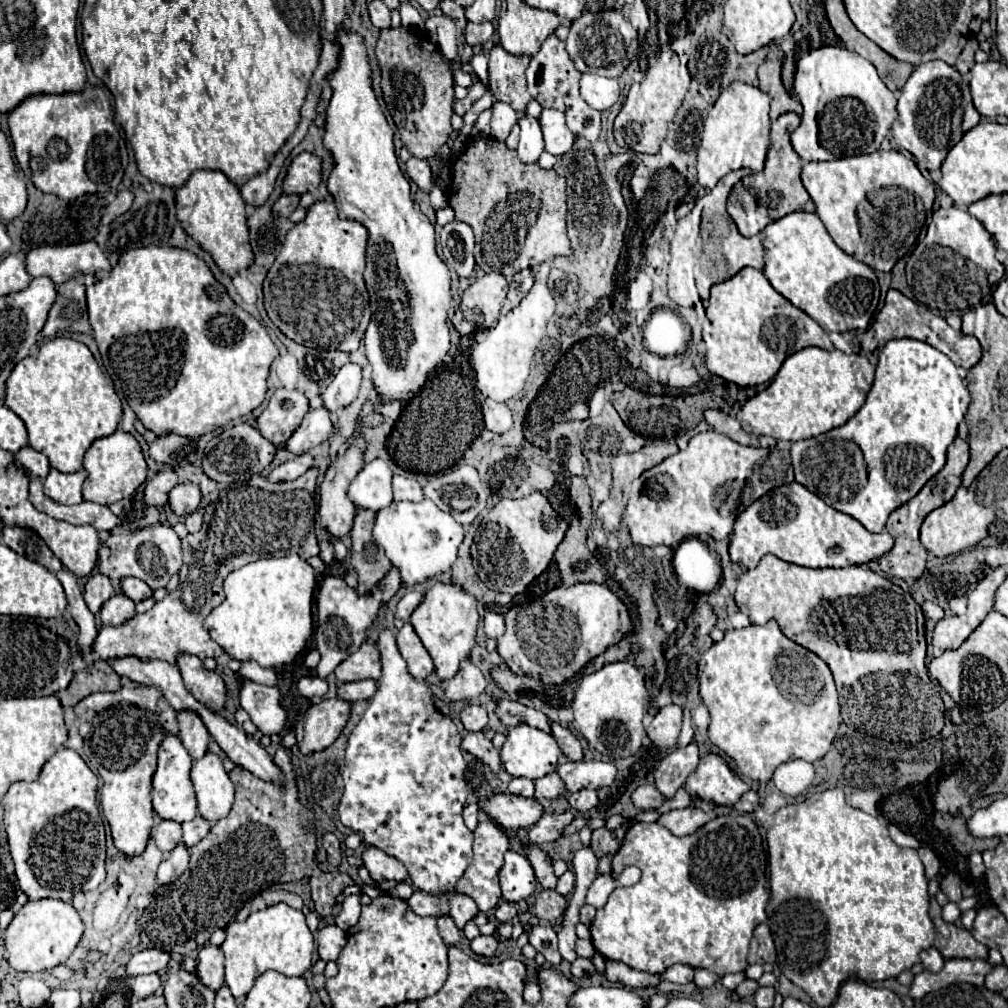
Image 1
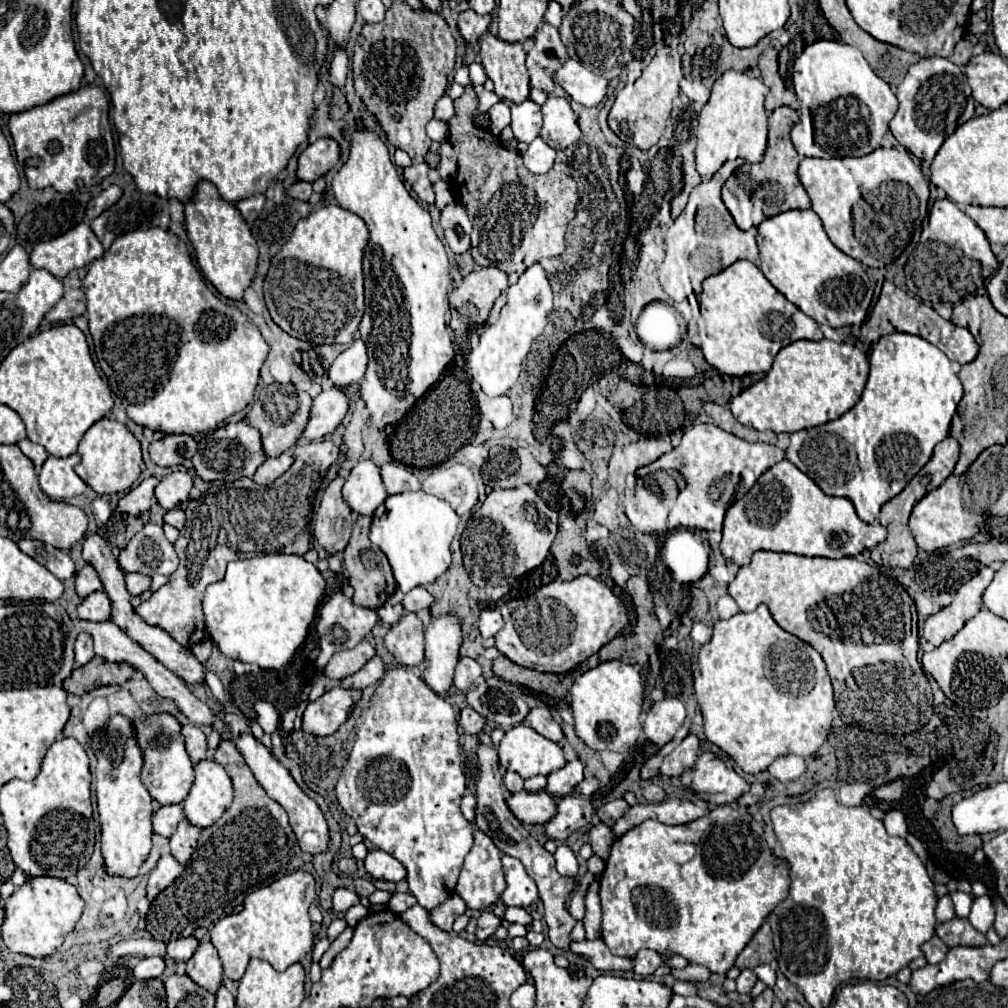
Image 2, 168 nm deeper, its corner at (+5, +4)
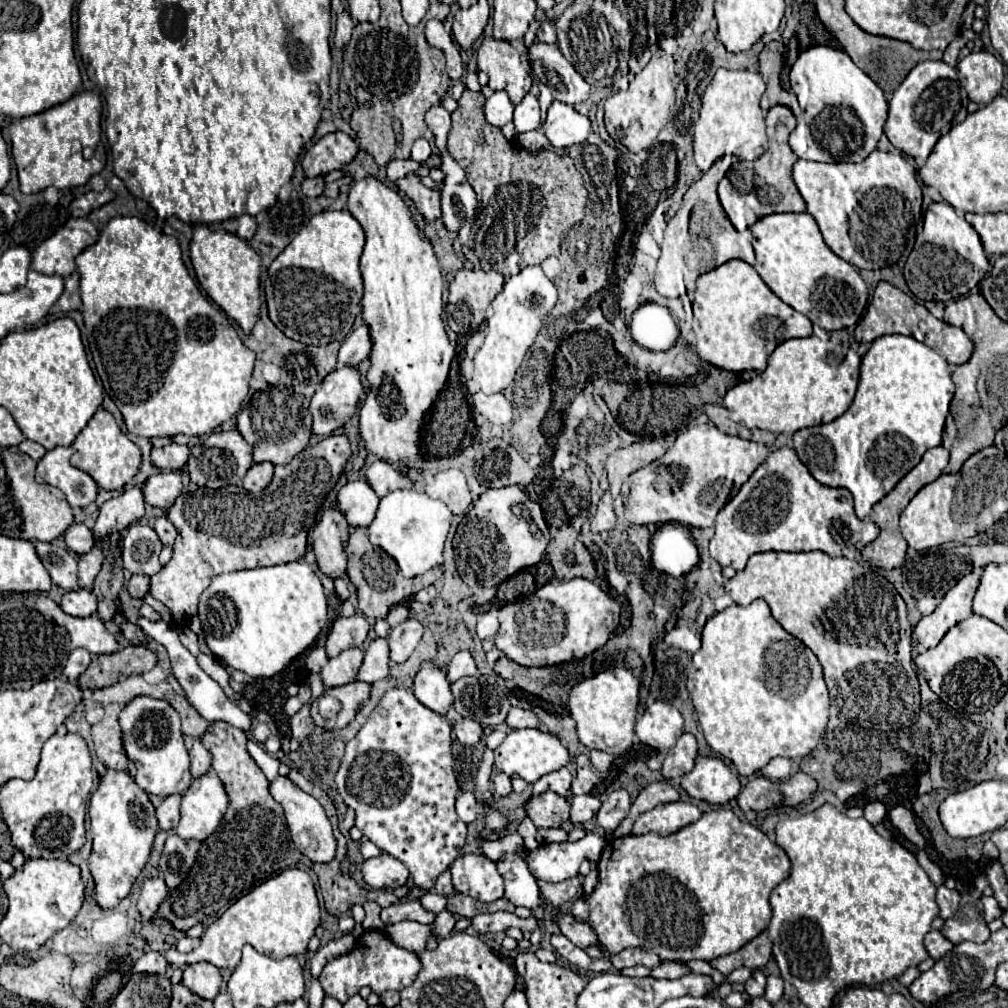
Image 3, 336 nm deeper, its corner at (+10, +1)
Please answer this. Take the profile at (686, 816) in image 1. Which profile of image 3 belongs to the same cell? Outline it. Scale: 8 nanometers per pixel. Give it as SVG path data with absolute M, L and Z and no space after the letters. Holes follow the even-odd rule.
M670 802L670 804L660 804L644 814L638 816L634 822L632 834L646 834L646 832L658 832L662 836L672 834L692 822L696 822L702 816L700 808L692 802Z

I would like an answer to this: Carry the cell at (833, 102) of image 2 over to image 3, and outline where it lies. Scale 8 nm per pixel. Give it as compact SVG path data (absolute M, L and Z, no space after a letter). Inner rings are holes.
M812 46L804 50L790 70L790 84L802 116L790 133L790 146L798 158L814 162L862 162L882 136L888 102L882 88L864 74L844 50Z

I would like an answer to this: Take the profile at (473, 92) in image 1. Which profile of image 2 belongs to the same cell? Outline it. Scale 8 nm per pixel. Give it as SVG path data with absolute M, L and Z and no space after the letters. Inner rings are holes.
M465 87L465 93L455 101L455 117L449 123L449 143L459 155L459 173L453 183L459 199L469 207L473 221L473 241L471 255L473 261L481 267L497 267L507 275L517 273L515 259L545 259L557 257L565 251L565 229L567 223L575 217L575 205L579 199L577 183L571 177L567 163L555 163L549 173L535 175L525 165L519 153L509 151L501 145L499 137L475 123L477 119L477 95L473 87Z

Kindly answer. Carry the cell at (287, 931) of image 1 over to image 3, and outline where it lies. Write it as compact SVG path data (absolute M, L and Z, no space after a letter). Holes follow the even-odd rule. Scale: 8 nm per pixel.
M290 868L266 880L264 884L242 896L238 902L234 902L216 922L208 926L196 950L192 950L190 954L183 954L176 948L170 948L162 954L166 962L172 966L210 962L216 968L234 970L240 962L240 950L244 944L250 944L256 952L276 960L304 954L308 940L318 924L320 924L320 906L312 878L304 870Z

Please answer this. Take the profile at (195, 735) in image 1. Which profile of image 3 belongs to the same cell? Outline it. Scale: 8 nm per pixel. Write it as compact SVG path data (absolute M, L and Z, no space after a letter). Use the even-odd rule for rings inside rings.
M184 736L184 742L186 742L186 748L188 748L188 754L190 754L190 772L192 776L202 776L208 772L210 768L210 760L212 760L212 754L202 746L200 738L188 738Z

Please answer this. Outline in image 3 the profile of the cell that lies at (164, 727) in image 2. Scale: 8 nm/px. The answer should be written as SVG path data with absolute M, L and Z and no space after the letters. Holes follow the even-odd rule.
M148 696L134 698L120 714L120 726L124 732L124 750L136 764L136 784L148 794L166 798L172 794L184 794L192 784L190 758L180 732L178 712L164 700Z

